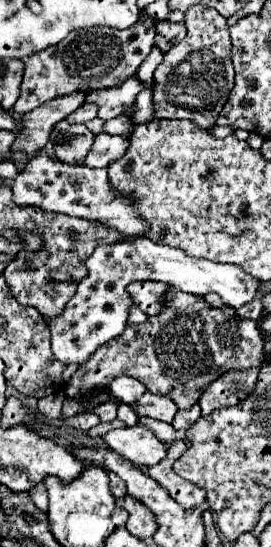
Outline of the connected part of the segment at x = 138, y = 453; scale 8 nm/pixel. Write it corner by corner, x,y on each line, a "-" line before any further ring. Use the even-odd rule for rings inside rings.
132,426
122,430
112,430
102,436
106,446
130,460
134,466
154,466
166,456
166,446
160,442
154,432
146,426

